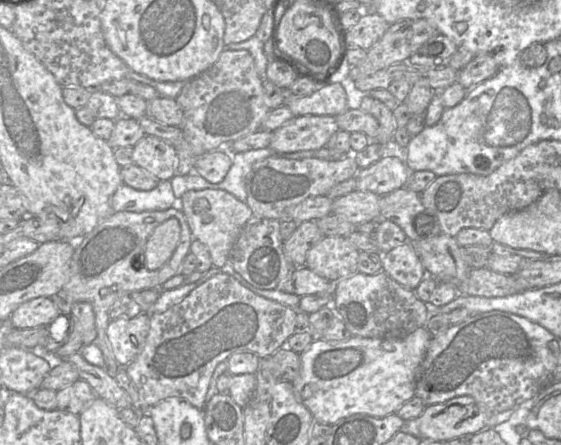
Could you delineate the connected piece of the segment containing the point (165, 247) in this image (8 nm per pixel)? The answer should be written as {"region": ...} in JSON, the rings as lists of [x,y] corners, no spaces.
{"region":[[[175,218],[160,223],[147,240],[145,268],[151,271],[161,268],[172,256],[179,239],[180,226]]]}

